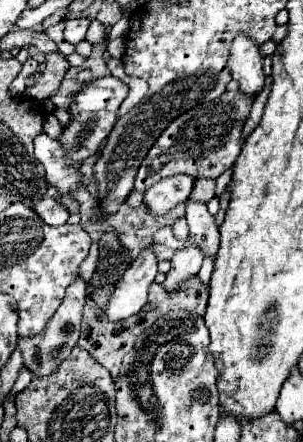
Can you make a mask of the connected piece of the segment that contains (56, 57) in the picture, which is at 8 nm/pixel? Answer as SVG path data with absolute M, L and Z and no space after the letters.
M59 52L45 54L45 64L47 64L47 68L45 68L43 76L37 80L35 86L31 86L31 88L25 90L25 94L23 94L25 98L35 98L39 102L47 100L47 96L57 90L57 86L61 84L65 72L69 70L69 62Z

